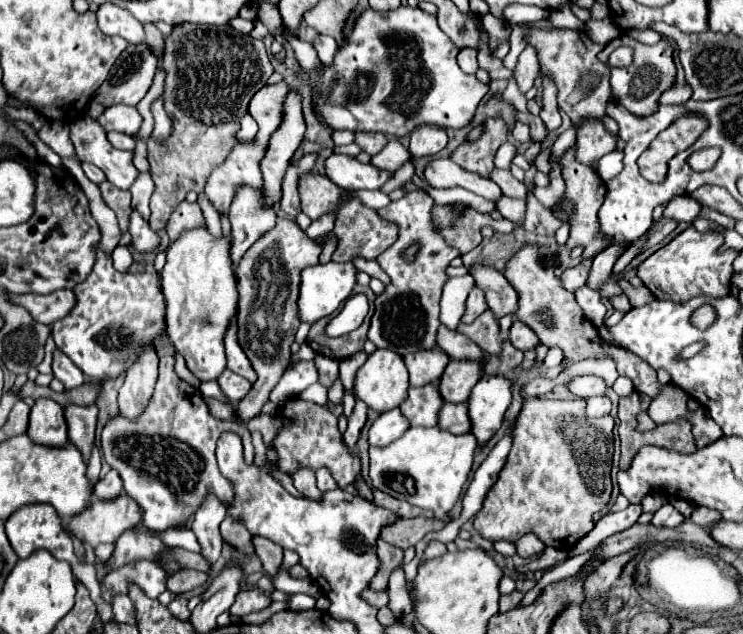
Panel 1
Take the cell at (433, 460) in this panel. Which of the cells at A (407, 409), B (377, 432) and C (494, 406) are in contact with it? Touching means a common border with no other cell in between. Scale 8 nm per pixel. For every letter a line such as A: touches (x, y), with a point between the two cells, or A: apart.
A: touches (423, 426)
B: touches (391, 441)
C: touches (475, 438)

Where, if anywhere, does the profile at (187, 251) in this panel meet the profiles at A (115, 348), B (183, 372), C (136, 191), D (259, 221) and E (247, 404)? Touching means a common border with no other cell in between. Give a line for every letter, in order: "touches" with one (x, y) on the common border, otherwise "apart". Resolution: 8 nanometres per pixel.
A: touches (165, 308)
B: touches (188, 367)
C: apart
D: touches (230, 256)
E: touches (237, 292)

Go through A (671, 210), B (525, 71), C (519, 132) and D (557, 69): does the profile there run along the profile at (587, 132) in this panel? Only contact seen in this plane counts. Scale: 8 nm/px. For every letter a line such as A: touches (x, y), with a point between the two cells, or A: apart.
A: apart
B: apart
C: apart
D: touches (591, 116)

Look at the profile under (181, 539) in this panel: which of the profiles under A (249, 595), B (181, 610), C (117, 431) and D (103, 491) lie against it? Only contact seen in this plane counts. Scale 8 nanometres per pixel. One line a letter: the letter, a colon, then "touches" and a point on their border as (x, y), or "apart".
A: apart
B: apart
C: touches (172, 527)
D: apart

